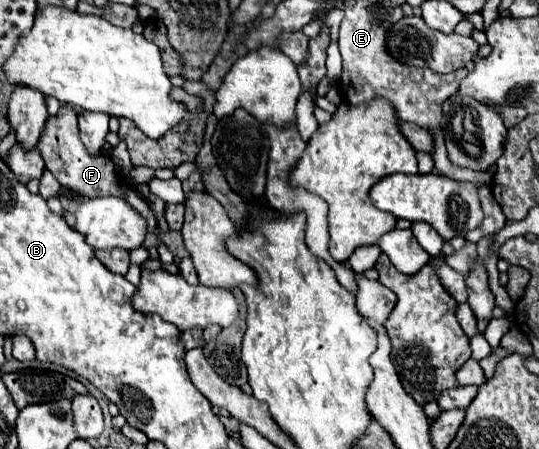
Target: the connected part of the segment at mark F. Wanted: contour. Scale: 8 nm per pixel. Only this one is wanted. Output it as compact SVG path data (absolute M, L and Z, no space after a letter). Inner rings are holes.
M63 105L57 113L57 117L47 119L45 131L37 143L45 167L57 177L57 181L69 189L75 191L81 197L103 197L103 195L113 195L119 199L125 199L125 191L131 187L125 177L117 173L117 167L109 155L91 155L85 145L79 139L79 127L77 127L77 113L73 107Z

